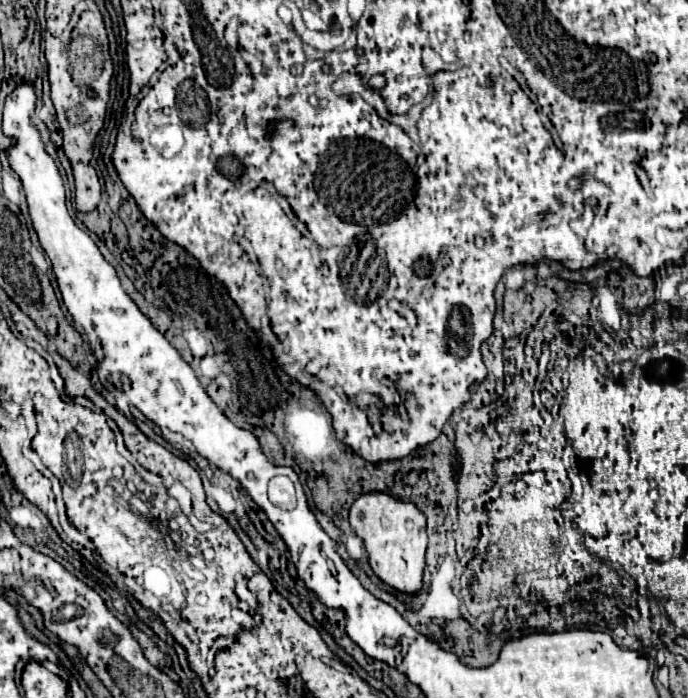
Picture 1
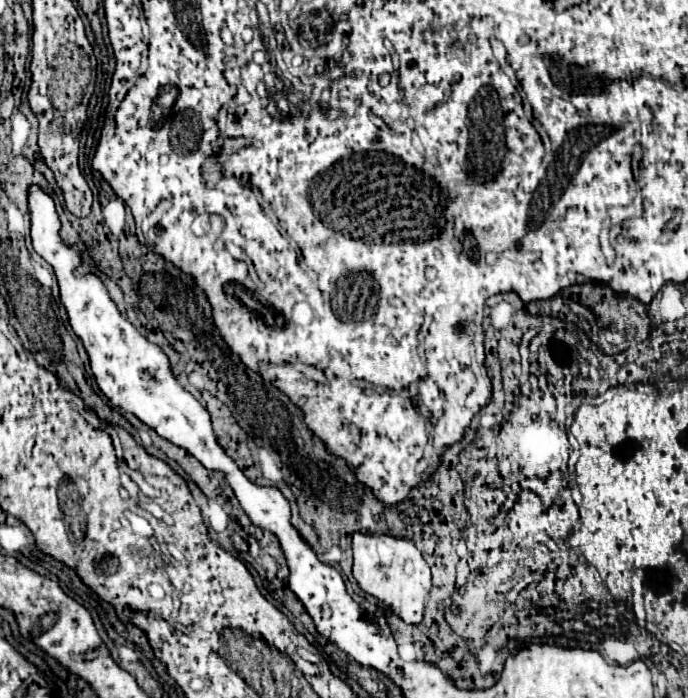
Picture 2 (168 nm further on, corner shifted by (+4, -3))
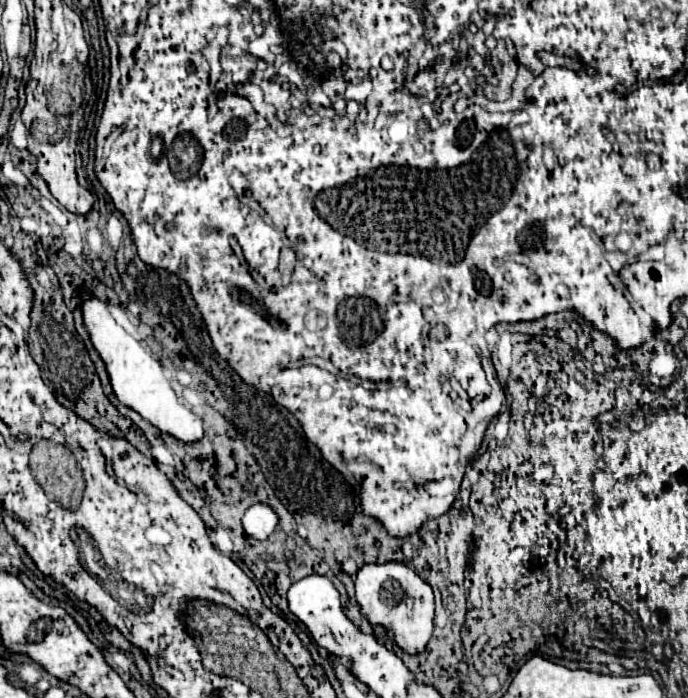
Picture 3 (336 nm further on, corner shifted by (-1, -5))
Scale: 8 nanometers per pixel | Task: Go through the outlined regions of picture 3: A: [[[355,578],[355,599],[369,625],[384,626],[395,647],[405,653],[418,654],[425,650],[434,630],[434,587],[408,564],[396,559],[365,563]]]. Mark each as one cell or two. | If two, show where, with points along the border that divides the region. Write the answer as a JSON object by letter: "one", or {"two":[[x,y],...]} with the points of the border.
{"A":"one"}

